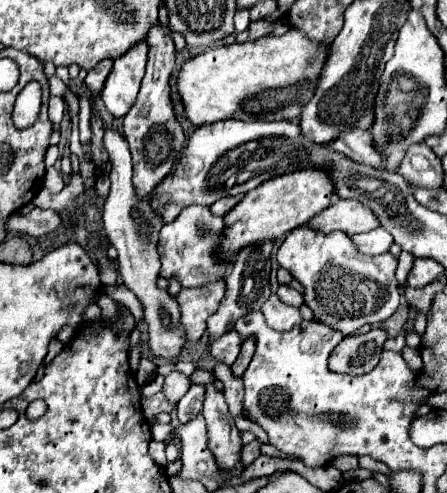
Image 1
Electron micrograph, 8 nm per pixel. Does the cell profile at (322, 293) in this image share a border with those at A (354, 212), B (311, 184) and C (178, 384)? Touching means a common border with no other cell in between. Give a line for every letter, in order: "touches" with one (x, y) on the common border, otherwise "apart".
A: touches (328, 233)
B: touches (294, 229)
C: apart

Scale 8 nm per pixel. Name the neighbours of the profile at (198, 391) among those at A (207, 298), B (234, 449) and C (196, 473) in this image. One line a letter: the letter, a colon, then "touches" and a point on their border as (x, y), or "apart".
A: apart
B: touches (203, 399)
C: touches (190, 419)

